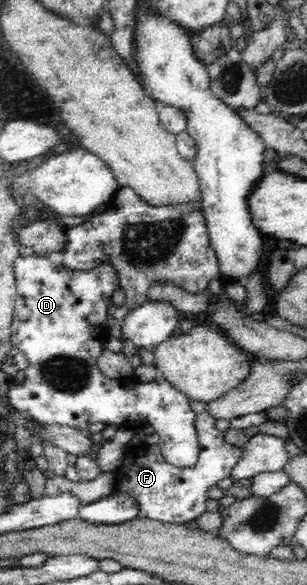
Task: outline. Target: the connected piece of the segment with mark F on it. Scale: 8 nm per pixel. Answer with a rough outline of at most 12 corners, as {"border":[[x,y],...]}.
{"border":[[196,414],[199,457],[176,468],[160,444],[127,448],[118,491],[137,517],[183,525],[206,511],[241,448]]}

